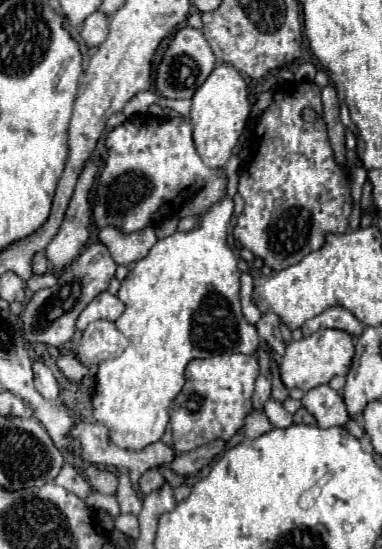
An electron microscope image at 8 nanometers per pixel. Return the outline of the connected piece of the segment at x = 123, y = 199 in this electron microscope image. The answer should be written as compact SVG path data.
M134 116L108 134L106 148L108 158L98 178L96 206L92 210L100 228L114 224L124 232L136 232L146 226L156 226L172 218L180 204L209 180L206 171L210 166L198 156L192 126L182 116Z

